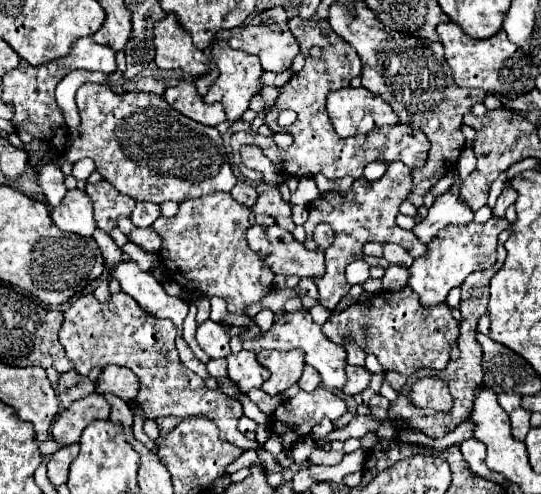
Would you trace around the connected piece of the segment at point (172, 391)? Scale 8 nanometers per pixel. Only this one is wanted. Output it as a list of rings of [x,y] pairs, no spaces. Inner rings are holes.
[[[117,292],[109,302],[101,304],[93,294],[77,298],[65,312],[65,320],[59,332],[59,342],[63,344],[69,360],[75,370],[83,376],[89,374],[91,368],[105,368],[107,364],[117,364],[129,368],[139,378],[139,394],[137,402],[145,410],[145,416],[155,420],[161,416],[177,416],[177,418],[209,418],[215,422],[219,430],[219,438],[227,440],[239,448],[253,448],[257,453],[259,444],[247,440],[239,430],[237,422],[243,414],[243,408],[237,400],[227,398],[219,388],[205,388],[203,378],[191,372],[181,364],[177,348],[175,348],[175,326],[171,320],[161,320],[155,316],[147,316],[141,306],[127,294]]]

